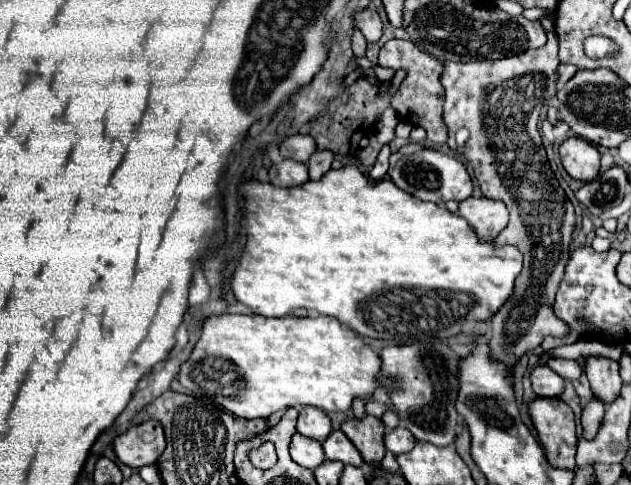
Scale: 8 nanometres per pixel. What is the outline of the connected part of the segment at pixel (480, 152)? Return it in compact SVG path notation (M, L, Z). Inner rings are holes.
M551 29L547 31L547 43L539 49L497 61L447 61L441 75L445 87L443 121L449 131L447 145L469 161L483 195L501 199L509 209L509 225L499 233L495 245L515 245L525 257L513 295L491 319L489 359L503 363L509 371L525 353L537 349L547 335L565 337L569 333L569 327L553 313L553 299L569 259L575 211L549 167L537 127L545 101L555 97L559 77L557 49L559 41ZM461 127L467 127L471 135L463 147L457 147L455 133Z

